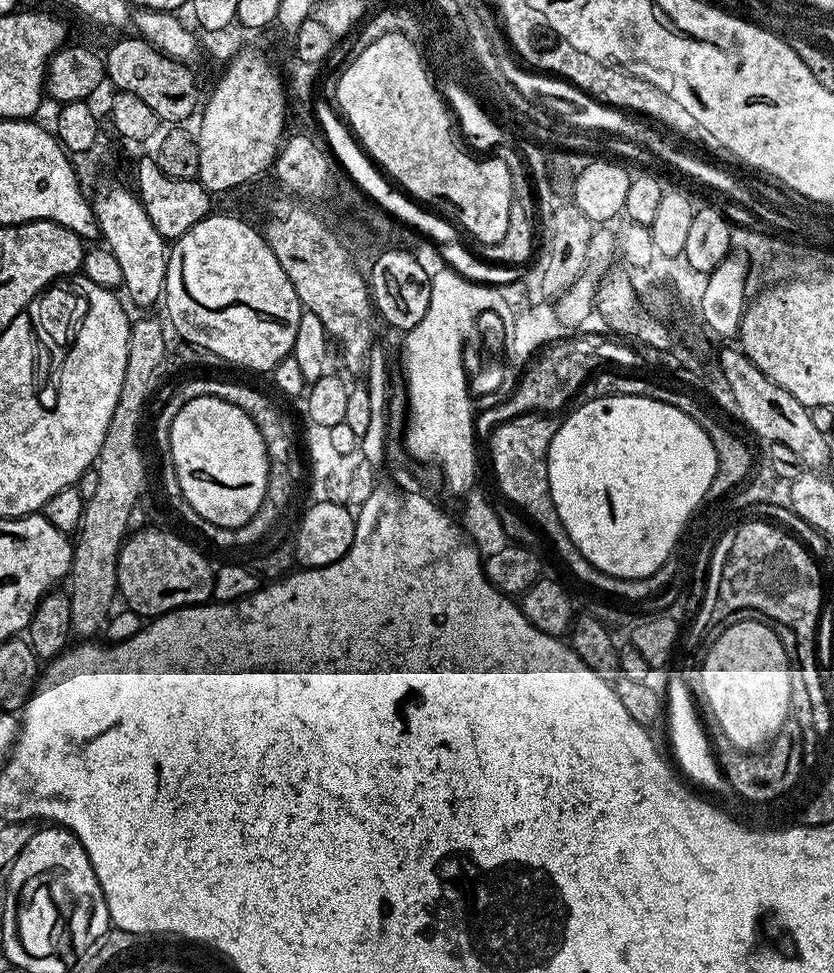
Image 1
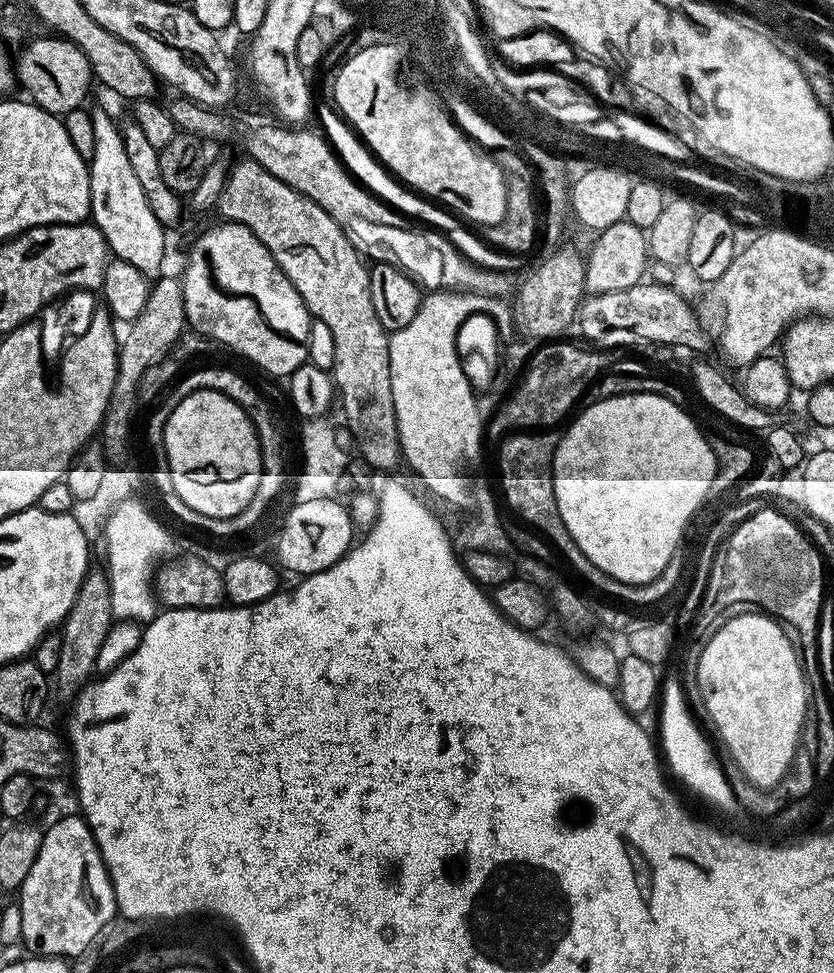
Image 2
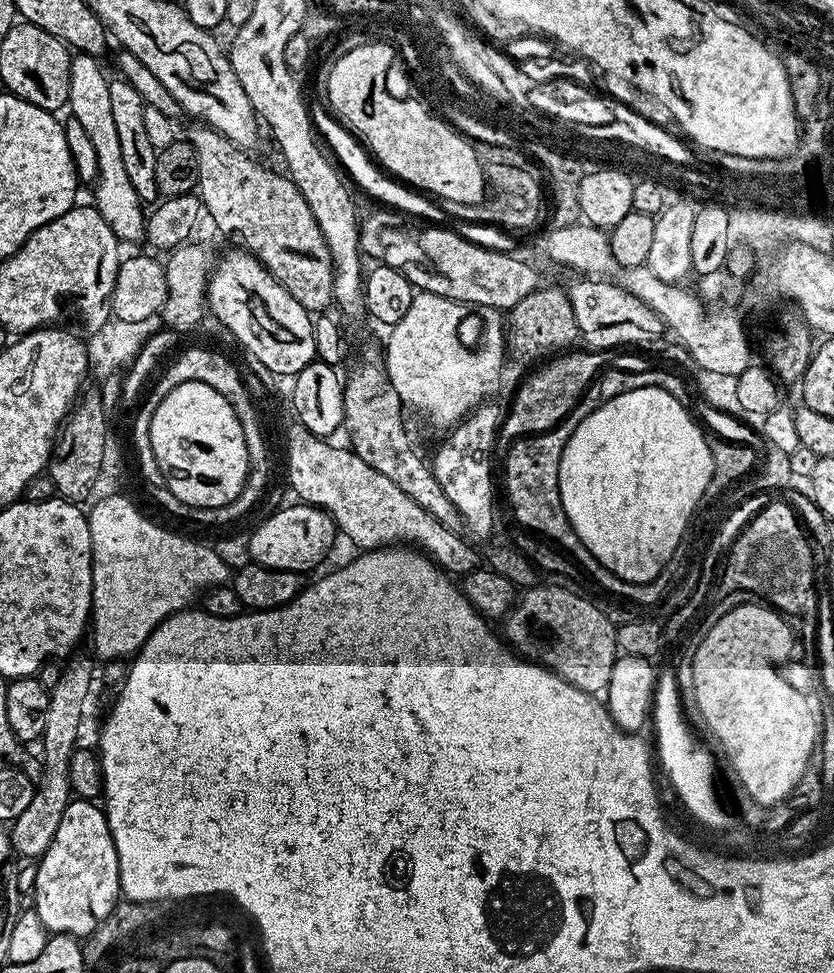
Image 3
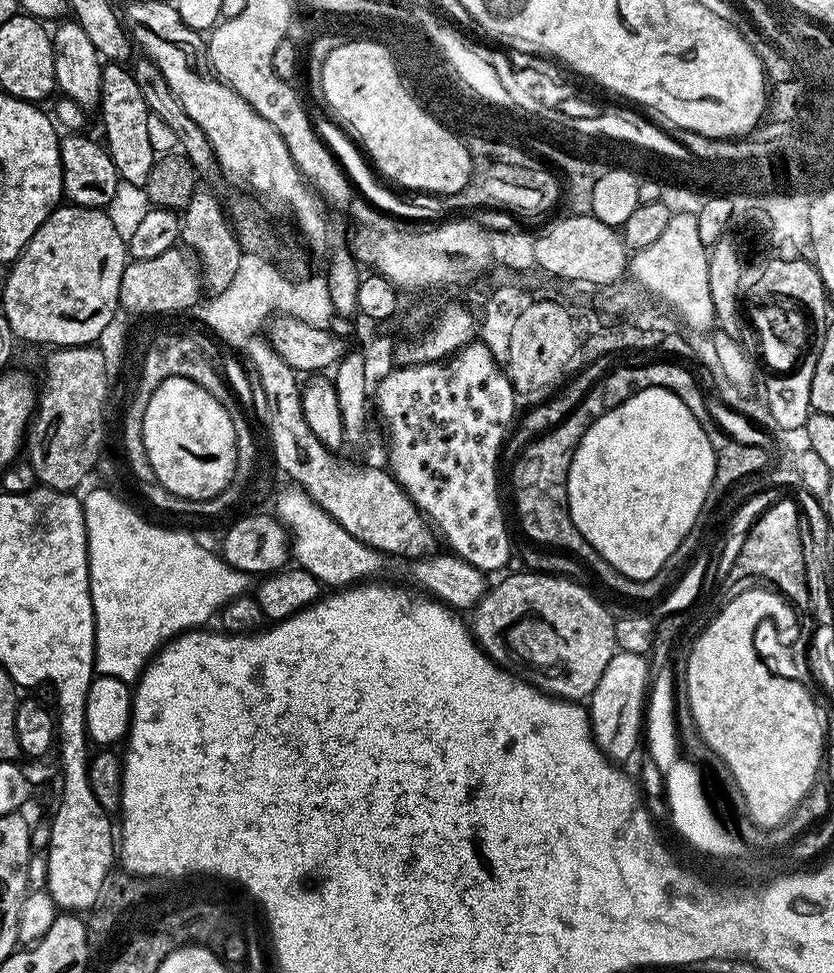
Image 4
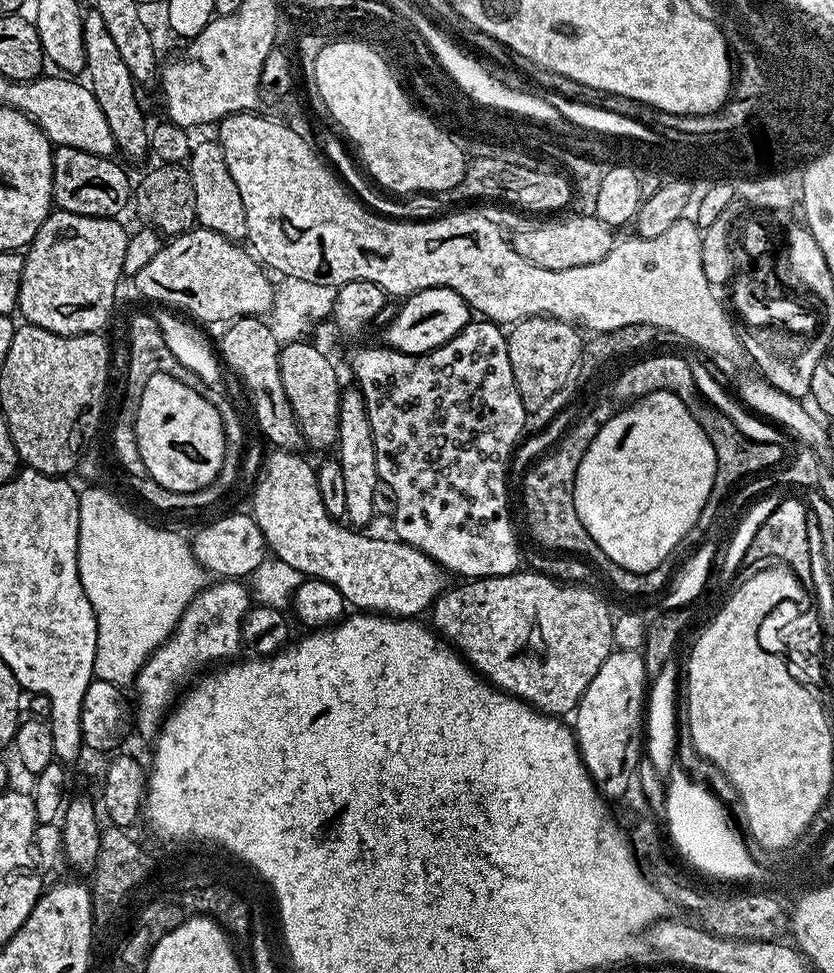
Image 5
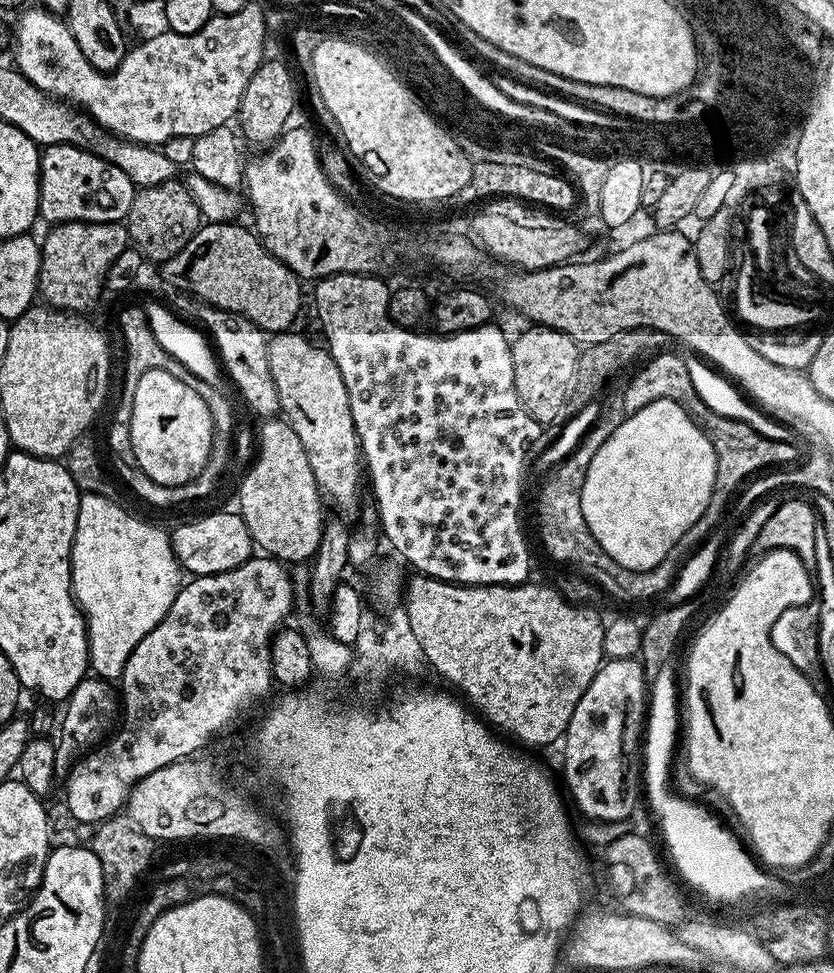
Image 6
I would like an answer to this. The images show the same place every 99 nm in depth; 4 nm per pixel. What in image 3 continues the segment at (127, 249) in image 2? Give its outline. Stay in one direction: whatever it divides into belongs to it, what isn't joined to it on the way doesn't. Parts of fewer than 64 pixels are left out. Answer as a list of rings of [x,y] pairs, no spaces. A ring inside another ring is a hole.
[[[73,55],[70,66],[70,94],[66,108],[67,111],[72,111],[69,112],[71,119],[85,128],[86,135],[94,145],[94,155],[98,158],[98,174],[94,181],[94,207],[100,211],[110,230],[114,230],[117,240],[143,241],[146,208],[134,186],[130,186],[130,178],[126,175],[126,161],[122,158],[122,146],[118,142],[118,125],[114,122],[114,105],[110,102],[110,76],[104,73],[100,63],[94,56]]]

